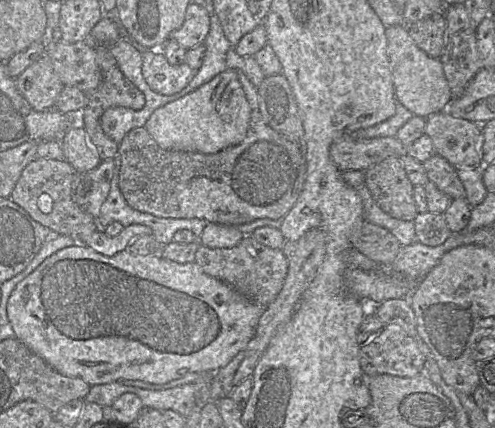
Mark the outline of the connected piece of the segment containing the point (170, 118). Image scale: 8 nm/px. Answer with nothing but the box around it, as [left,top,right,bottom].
[144,68,251,154]

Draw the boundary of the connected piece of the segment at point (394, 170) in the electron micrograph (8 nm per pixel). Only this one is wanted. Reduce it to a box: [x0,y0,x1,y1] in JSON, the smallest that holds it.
[365,156,418,221]

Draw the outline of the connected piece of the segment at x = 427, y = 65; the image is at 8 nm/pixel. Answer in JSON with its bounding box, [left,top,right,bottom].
[385,25,451,118]

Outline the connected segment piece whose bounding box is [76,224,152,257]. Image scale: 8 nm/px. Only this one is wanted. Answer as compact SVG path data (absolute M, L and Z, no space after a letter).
M131 224L115 237L109 237L104 229L98 229L90 236L76 237L79 243L90 247L98 253L111 257L122 250L127 250L129 244L140 235L152 235L152 229L142 224Z

